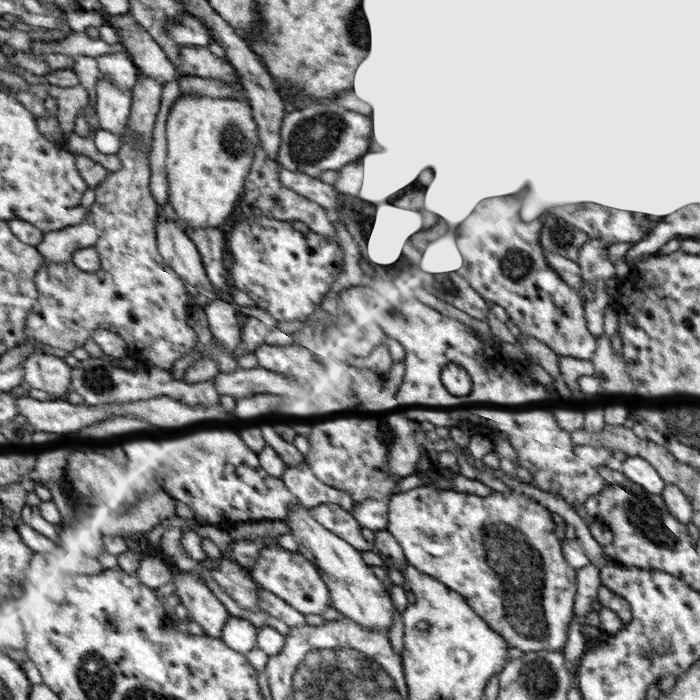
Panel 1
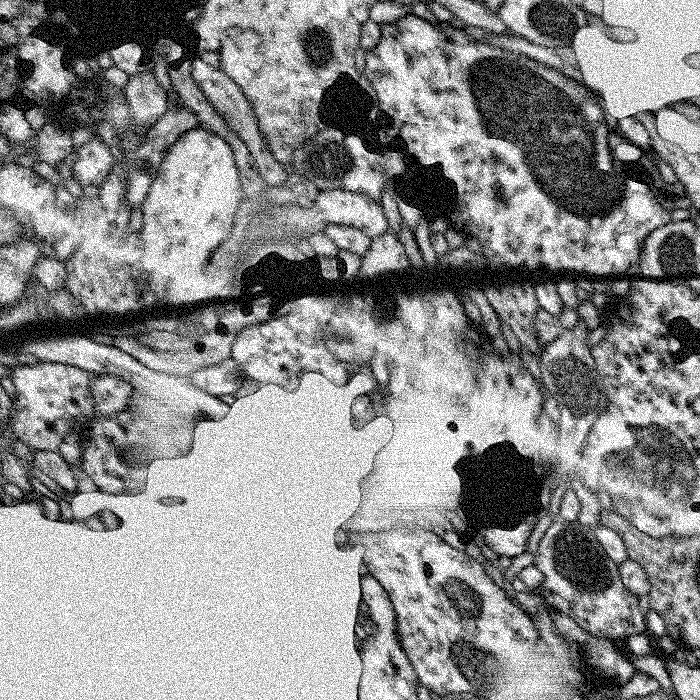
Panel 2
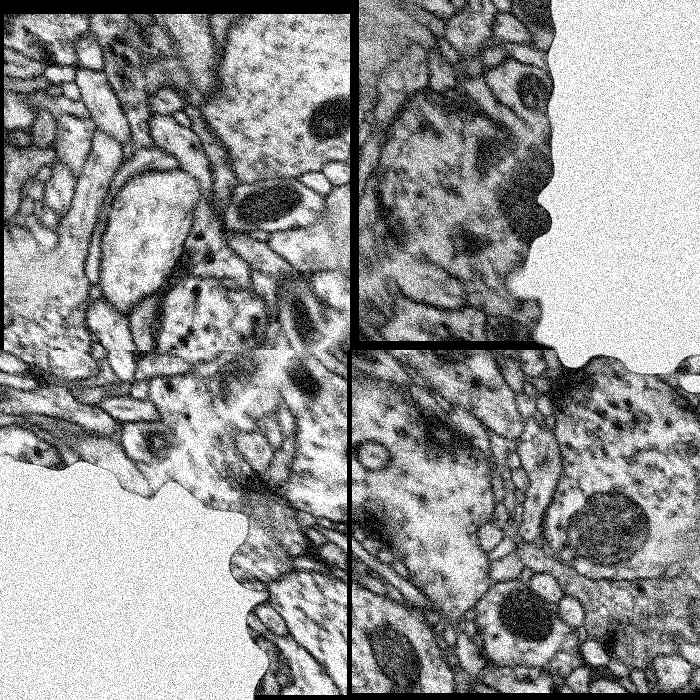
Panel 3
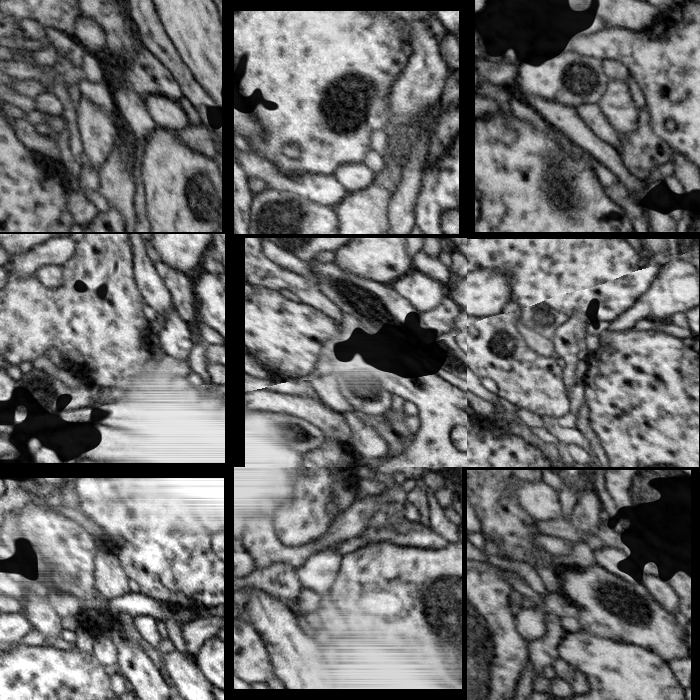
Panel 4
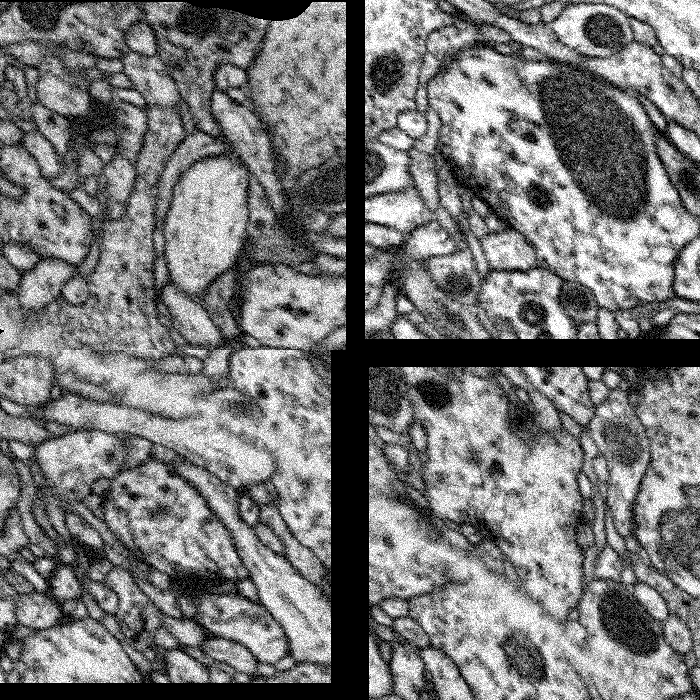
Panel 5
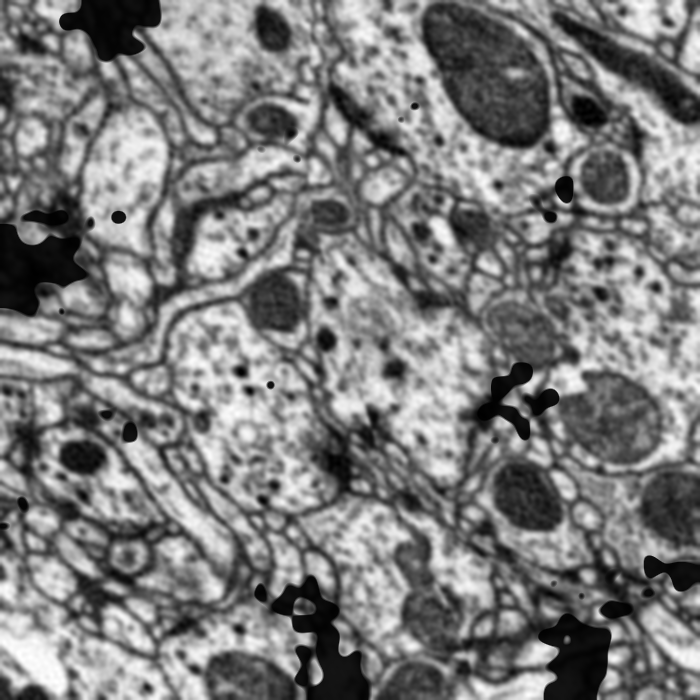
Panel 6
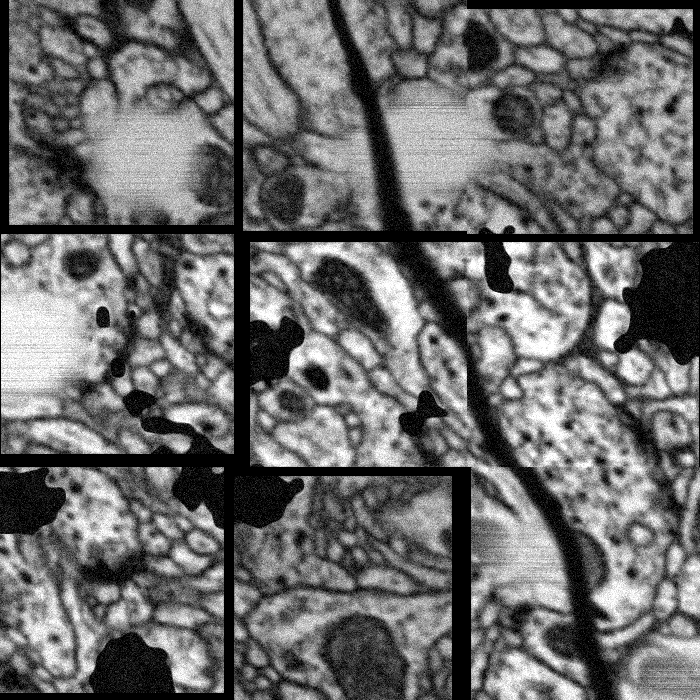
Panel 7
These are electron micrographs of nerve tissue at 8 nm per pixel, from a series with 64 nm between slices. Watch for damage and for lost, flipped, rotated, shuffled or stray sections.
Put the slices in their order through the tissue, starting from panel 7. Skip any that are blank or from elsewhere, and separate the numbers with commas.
7, 4, 1, 3, 5, 2, 6

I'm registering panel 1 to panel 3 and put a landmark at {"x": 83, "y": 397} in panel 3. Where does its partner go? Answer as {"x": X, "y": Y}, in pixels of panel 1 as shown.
{"x": 186, "y": 375}

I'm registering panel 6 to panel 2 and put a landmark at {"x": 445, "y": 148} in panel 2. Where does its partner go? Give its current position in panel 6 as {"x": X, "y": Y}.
{"x": 375, "y": 79}

